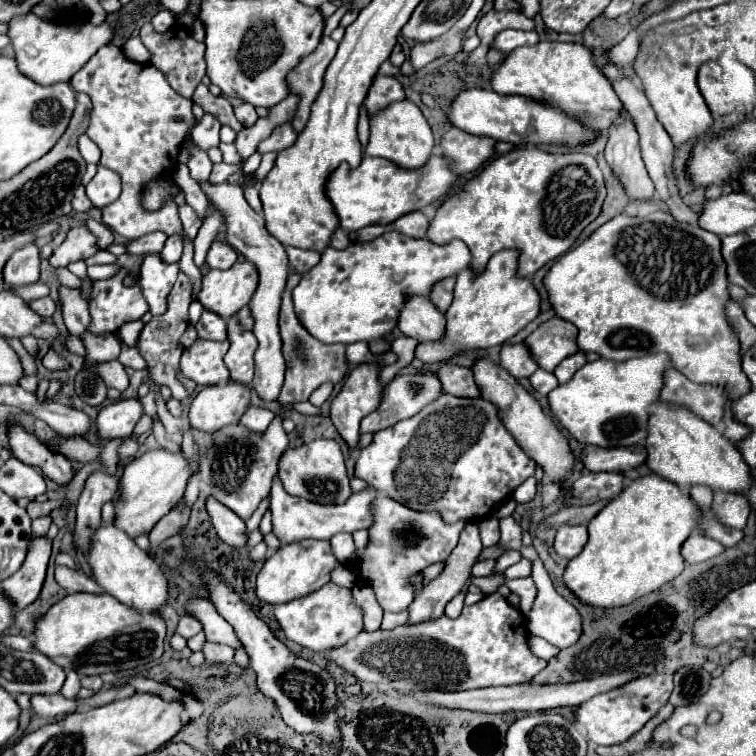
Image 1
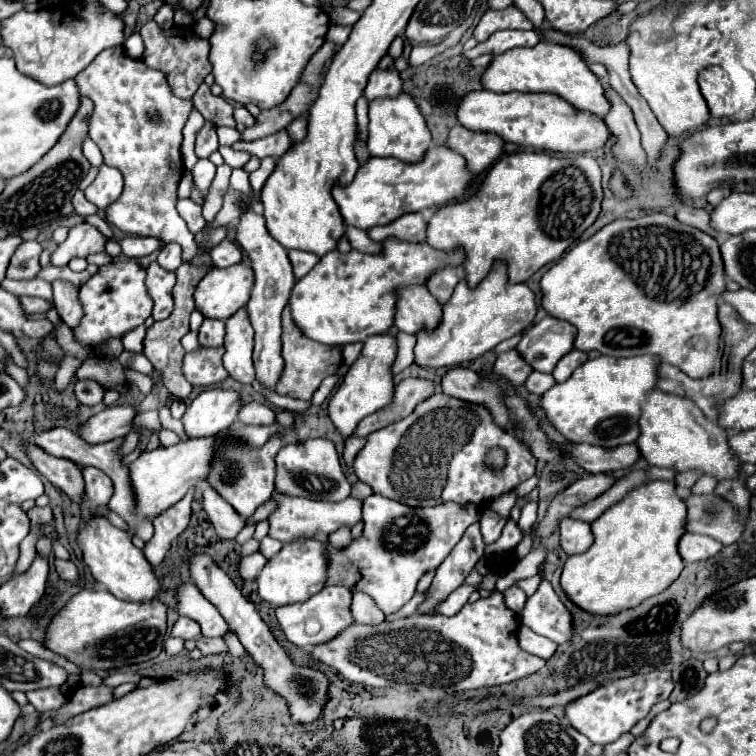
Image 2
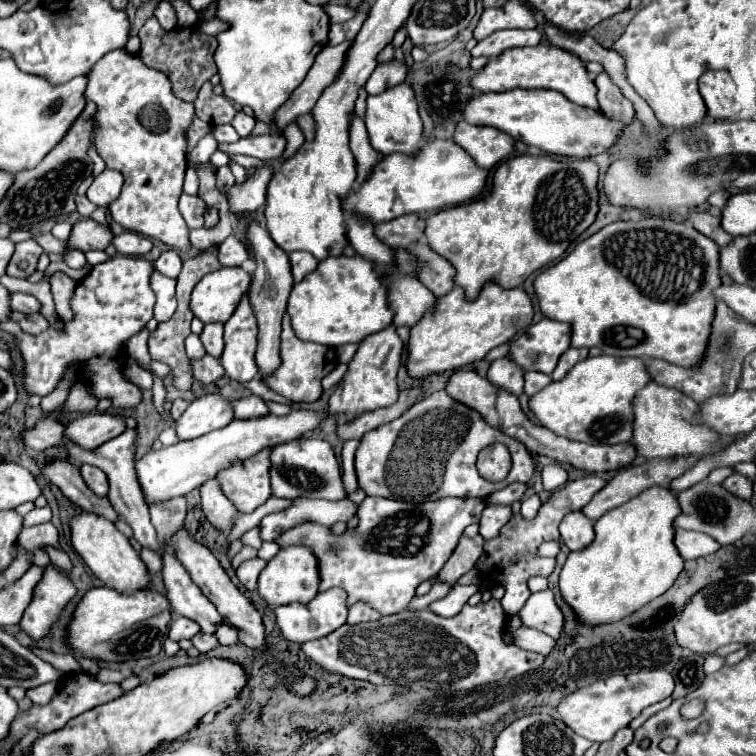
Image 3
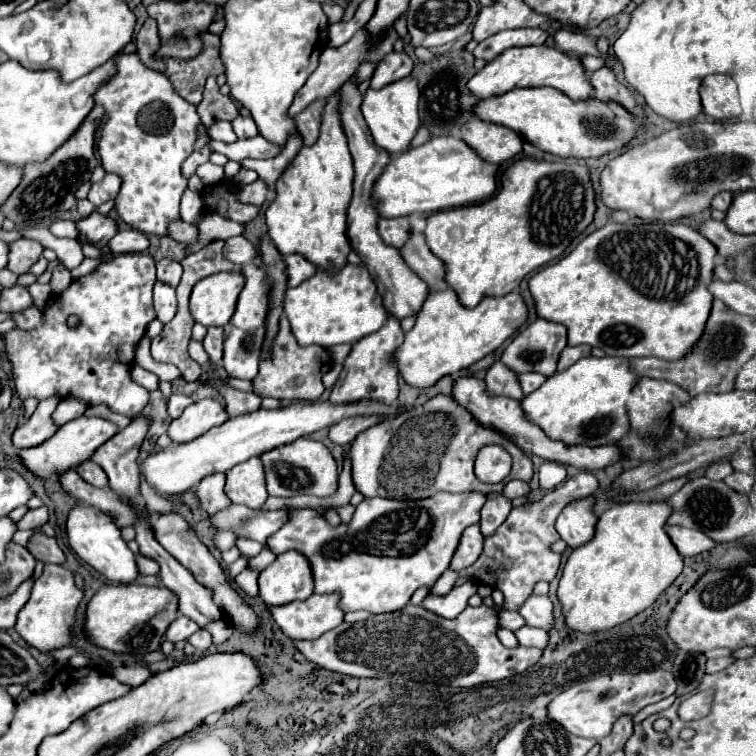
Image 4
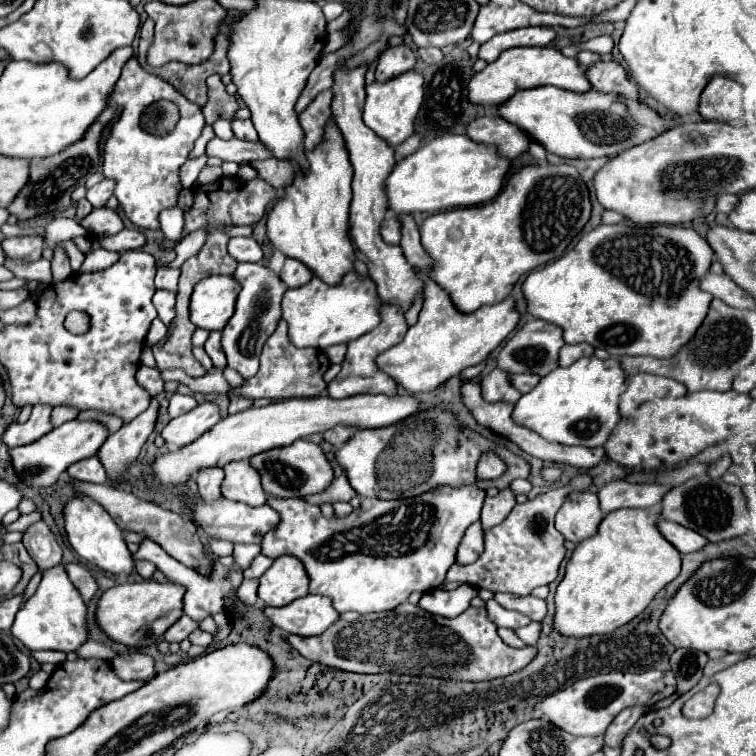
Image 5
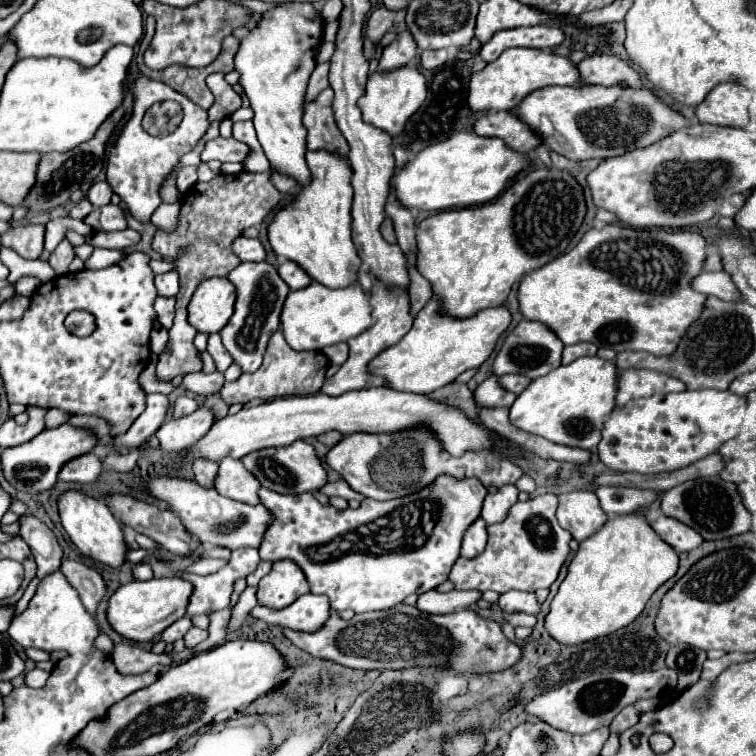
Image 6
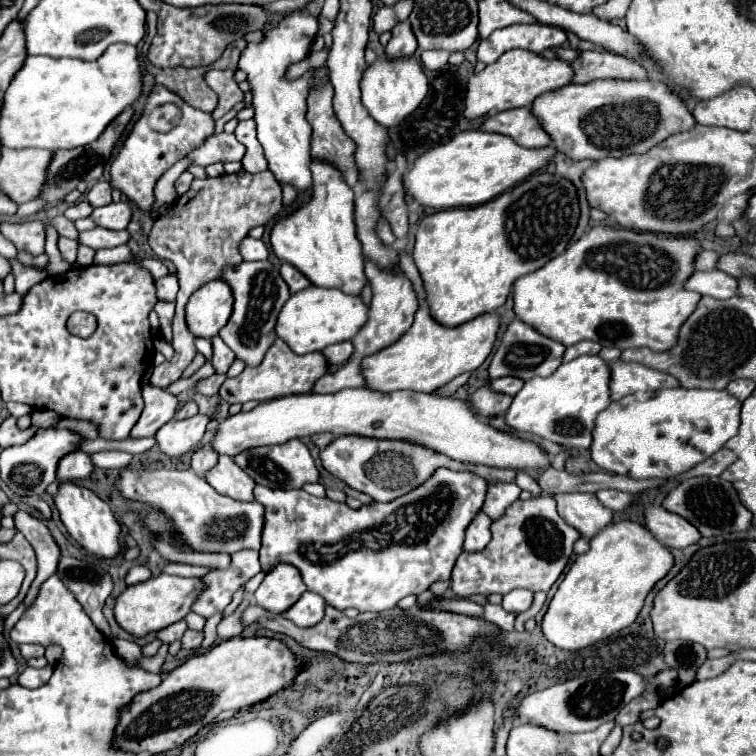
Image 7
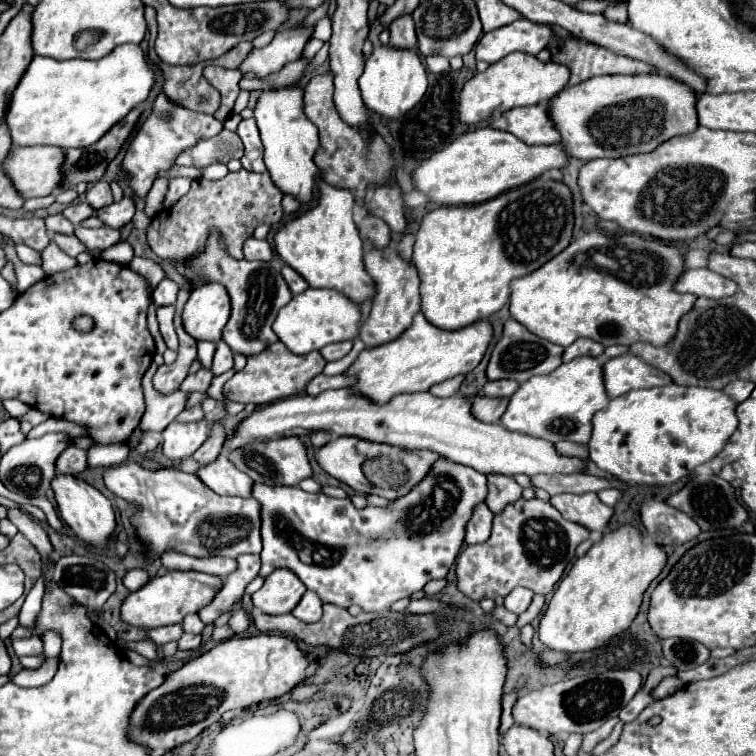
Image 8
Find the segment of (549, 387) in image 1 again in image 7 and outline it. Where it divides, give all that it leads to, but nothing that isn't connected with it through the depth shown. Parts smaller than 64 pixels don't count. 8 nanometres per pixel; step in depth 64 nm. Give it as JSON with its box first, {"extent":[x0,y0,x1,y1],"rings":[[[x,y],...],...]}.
{"extent":[490,376,524,396],"rings":[[[504,376],[504,378],[496,378],[490,382],[490,386],[498,392],[504,392],[504,394],[510,394],[510,396],[516,396],[520,392],[520,388],[524,386],[524,380],[516,378],[516,376]]]}

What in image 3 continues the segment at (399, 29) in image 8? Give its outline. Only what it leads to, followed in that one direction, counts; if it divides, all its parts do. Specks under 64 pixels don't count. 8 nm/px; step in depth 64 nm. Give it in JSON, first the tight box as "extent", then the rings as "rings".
{"extent":[366,60,406,94],"rings":[[[396,60],[388,62],[388,64],[378,64],[376,70],[372,72],[372,76],[368,78],[366,82],[366,92],[368,94],[380,94],[380,92],[386,92],[394,86],[398,86],[400,82],[404,82],[404,76],[406,76],[406,64],[400,64]]]}

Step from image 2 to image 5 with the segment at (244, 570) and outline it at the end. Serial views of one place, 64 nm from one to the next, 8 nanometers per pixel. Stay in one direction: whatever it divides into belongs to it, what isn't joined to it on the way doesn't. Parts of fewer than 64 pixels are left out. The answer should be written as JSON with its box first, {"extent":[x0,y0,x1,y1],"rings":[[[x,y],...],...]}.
{"extent":[236,578,258,606],"rings":[[[244,578],[242,584],[240,584],[240,588],[238,588],[238,592],[236,592],[236,596],[238,596],[244,604],[252,606],[252,604],[258,602],[258,594],[256,594],[256,590],[258,590],[258,580]]]}

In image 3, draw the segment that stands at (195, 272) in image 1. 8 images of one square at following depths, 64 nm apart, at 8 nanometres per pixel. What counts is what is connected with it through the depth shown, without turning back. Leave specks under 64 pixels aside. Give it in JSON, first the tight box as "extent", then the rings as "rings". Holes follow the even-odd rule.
{"extent":[84,50,194,252],"rings":[[[126,50],[104,54],[86,78],[88,86],[84,96],[98,106],[94,116],[94,144],[106,168],[118,170],[124,176],[122,194],[108,208],[112,218],[124,230],[188,252],[192,244],[188,240],[188,226],[178,212],[178,198],[186,172],[186,128],[194,118],[194,104],[176,98],[164,72],[148,68],[138,56]],[[152,104],[158,104],[168,118],[162,132],[152,132],[140,122],[142,110]]]}

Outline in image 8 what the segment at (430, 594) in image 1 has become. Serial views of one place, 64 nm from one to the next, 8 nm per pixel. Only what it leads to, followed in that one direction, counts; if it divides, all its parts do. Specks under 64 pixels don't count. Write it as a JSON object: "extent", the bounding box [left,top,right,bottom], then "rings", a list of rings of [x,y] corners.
{"extent":[466,502,492,544],"rings":[[[482,502],[474,508],[474,514],[466,526],[466,544],[484,544],[490,538],[490,528],[492,528],[492,512],[488,512],[488,506]]]}

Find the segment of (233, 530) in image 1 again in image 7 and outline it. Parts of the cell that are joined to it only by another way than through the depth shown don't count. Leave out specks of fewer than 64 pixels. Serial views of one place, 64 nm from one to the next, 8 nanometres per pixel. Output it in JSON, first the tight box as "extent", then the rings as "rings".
{"extent":[192,444,218,478],"rings":[[[208,444],[192,454],[192,470],[200,478],[204,478],[206,472],[212,470],[212,466],[216,466],[216,462],[218,462],[218,456],[212,452],[212,448],[208,448]]]}

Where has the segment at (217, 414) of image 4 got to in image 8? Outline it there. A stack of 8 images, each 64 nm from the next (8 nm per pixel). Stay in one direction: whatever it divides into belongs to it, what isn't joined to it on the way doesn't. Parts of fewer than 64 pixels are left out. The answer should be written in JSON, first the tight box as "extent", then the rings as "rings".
{"extent":[162,422,208,460],"rings":[[[170,422],[162,430],[162,454],[170,460],[182,460],[192,456],[208,438],[208,422]]]}

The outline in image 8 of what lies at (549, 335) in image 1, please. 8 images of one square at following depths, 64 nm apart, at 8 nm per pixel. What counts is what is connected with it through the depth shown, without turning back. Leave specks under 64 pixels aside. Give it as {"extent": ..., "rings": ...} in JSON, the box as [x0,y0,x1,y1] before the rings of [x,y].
{"extent":[486,318,564,384],"rings":[[[514,318],[506,320],[504,328],[506,328],[506,334],[502,332],[502,338],[494,346],[494,352],[492,352],[488,368],[486,368],[488,380],[512,378],[512,380],[516,380],[516,382],[522,384],[522,382],[526,382],[532,376],[550,374],[550,372],[554,372],[554,368],[558,368],[562,364],[562,352],[564,352],[562,346],[552,344],[552,342],[548,342],[548,340],[532,334],[528,328],[524,328],[522,324],[518,324]]]}

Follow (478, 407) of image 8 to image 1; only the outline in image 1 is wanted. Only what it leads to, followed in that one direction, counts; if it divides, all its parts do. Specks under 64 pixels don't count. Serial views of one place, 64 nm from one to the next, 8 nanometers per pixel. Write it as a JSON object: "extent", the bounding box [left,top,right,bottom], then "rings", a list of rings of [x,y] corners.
{"extent":[500,342,538,378],"rings":[[[524,342],[504,344],[500,350],[500,364],[514,378],[530,378],[538,370],[538,362],[532,358],[532,354]]]}

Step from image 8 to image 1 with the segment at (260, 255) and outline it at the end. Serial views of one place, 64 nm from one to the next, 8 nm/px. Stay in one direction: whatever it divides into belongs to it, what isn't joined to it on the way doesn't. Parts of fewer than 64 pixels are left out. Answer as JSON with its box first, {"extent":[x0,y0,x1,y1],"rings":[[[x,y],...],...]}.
{"extent":[206,242,238,270],"rings":[[[214,242],[206,256],[206,264],[210,268],[218,268],[218,270],[230,268],[236,260],[238,260],[238,254],[234,252],[234,248],[228,248],[228,244],[224,244],[224,242]]]}

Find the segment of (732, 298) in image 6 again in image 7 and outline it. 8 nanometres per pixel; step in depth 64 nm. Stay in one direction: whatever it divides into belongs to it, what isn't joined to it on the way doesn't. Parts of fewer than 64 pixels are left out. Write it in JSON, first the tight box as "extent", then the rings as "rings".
{"extent":[686,270,738,300],"rings":[[[722,270],[694,272],[688,278],[686,288],[694,290],[702,296],[712,296],[712,298],[718,298],[718,300],[728,300],[728,298],[738,294],[738,282]]]}

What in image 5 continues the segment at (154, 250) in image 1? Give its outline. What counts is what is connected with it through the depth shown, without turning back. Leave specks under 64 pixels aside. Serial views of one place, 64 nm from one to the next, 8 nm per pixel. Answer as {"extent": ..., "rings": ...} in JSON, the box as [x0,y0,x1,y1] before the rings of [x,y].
{"extent":[100,230,146,252],"rings":[[[122,230],[114,236],[104,236],[100,240],[100,246],[112,252],[128,252],[128,250],[140,250],[146,244],[146,238],[140,230]]]}

